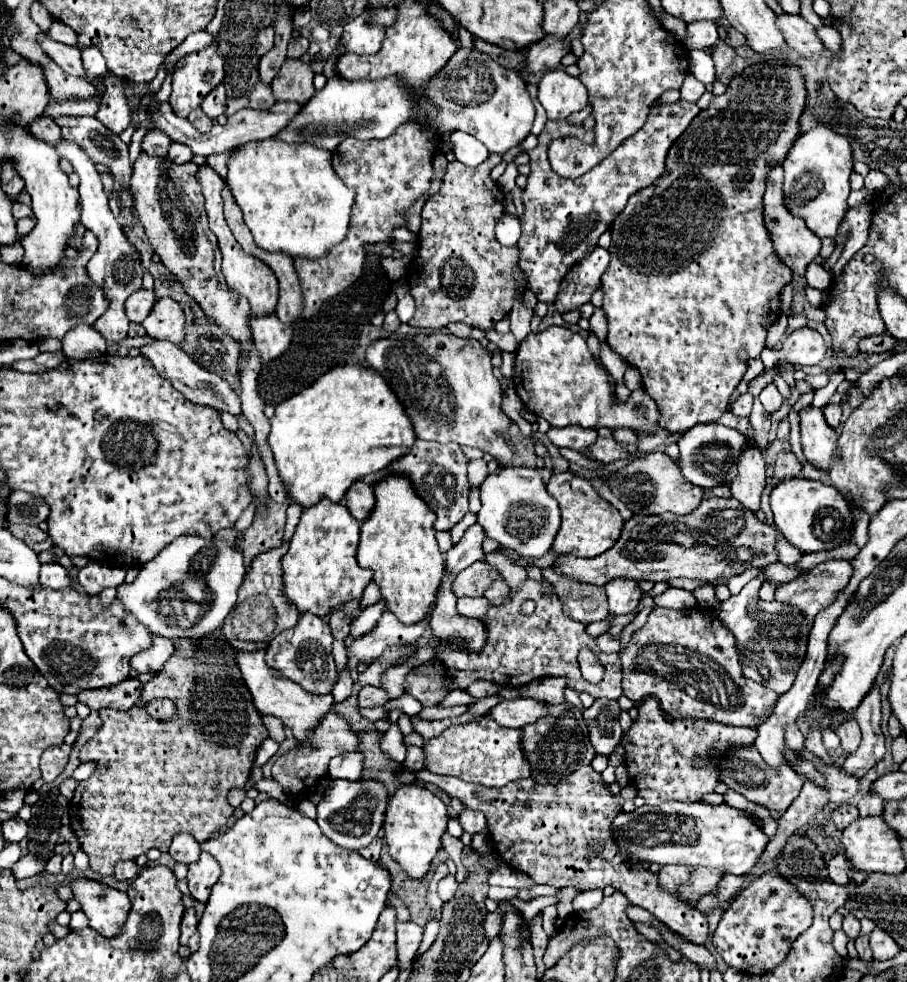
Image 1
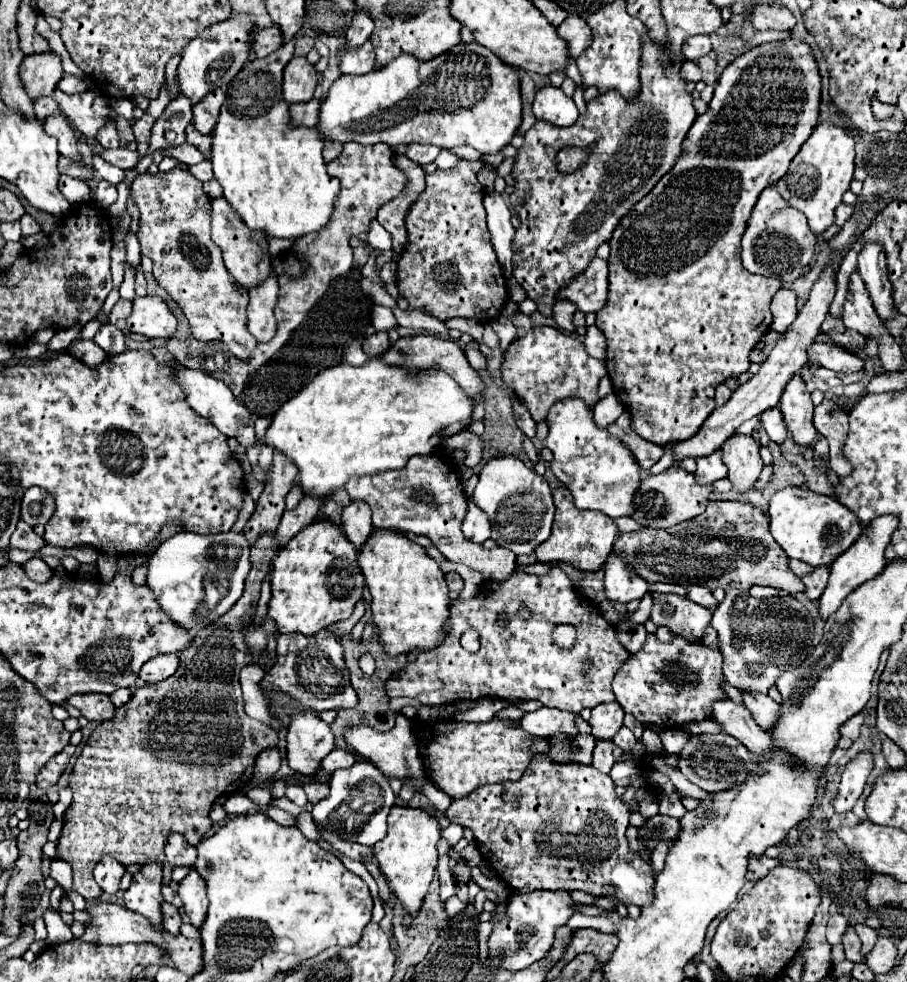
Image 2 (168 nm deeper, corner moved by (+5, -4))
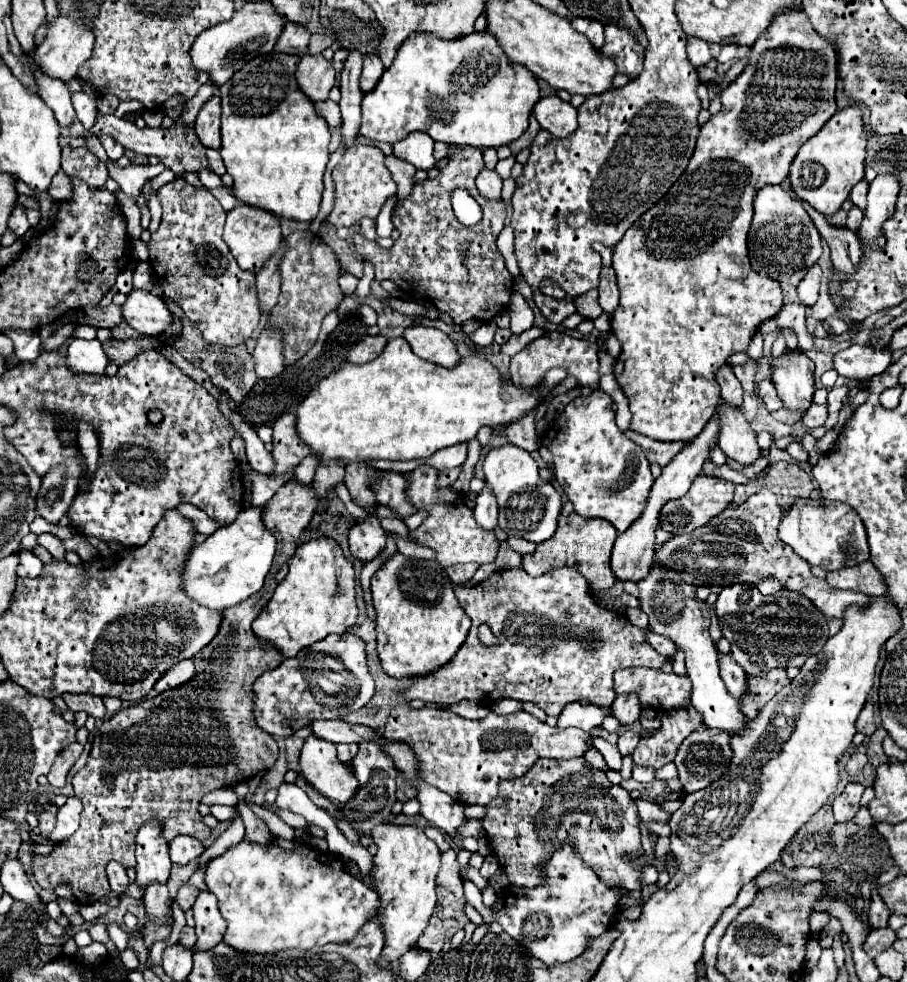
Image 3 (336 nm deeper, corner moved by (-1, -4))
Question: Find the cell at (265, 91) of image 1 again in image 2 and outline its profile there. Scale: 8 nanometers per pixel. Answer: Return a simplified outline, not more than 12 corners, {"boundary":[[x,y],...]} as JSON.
{"boundary":[[294,42],[230,82],[212,166],[250,230],[332,220],[322,138],[288,124]]}

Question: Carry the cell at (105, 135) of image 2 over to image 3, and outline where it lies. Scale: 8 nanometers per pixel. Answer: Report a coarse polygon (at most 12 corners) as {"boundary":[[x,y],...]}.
{"boundary":[[100,136],[110,160],[116,162],[124,148],[112,136]]}

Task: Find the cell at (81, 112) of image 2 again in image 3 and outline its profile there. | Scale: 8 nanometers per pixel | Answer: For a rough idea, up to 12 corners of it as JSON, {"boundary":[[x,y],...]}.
{"boundary":[[98,114],[94,136],[110,134],[128,150],[158,156],[182,178],[210,168],[194,124],[140,130]]}

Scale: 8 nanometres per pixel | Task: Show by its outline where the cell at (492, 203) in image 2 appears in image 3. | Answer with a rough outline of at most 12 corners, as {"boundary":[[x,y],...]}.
{"boundary":[[484,168],[476,186],[484,198],[500,198],[502,178]]}

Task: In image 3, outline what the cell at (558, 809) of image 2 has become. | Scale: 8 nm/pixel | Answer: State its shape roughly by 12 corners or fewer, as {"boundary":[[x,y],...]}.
{"boundary":[[584,758],[536,760],[480,822],[512,884],[572,840],[640,888],[636,802]]}

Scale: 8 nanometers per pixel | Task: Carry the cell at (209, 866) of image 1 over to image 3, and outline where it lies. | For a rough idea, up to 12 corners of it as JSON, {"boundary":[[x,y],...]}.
{"boundary":[[202,890],[192,910],[194,948],[212,950],[222,942],[226,922],[216,896]]}

